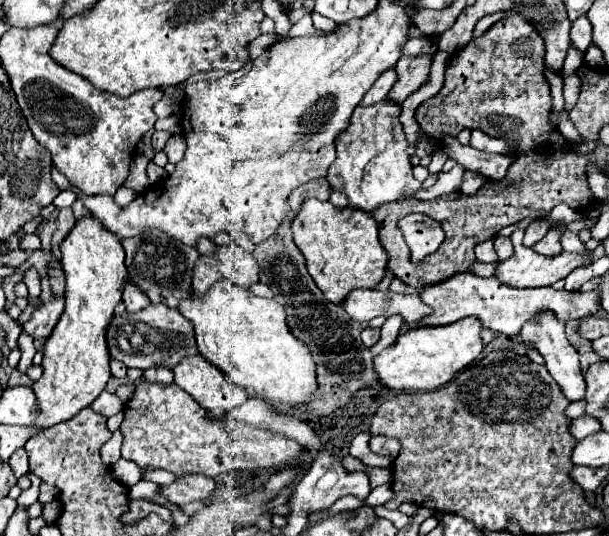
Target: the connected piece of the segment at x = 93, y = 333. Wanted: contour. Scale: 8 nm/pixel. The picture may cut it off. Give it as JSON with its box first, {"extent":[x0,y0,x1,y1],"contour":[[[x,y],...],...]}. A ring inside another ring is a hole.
{"extent":[33,217,127,427],"contour":[[[93,217],[77,221],[75,229],[61,243],[61,251],[63,271],[67,275],[65,311],[45,343],[45,357],[41,363],[43,377],[33,385],[33,393],[41,407],[41,419],[35,423],[39,427],[51,427],[75,417],[105,389],[111,379],[111,355],[105,335],[115,307],[121,303],[127,281],[125,255],[119,239],[109,235]]]}

